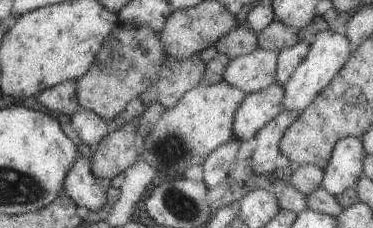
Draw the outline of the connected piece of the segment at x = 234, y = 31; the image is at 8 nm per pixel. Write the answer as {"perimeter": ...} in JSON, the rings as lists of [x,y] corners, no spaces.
{"perimeter":[[[247,23],[234,26],[216,43],[213,43],[218,54],[226,55],[229,59],[246,55],[257,48],[257,32],[252,31]]]}

